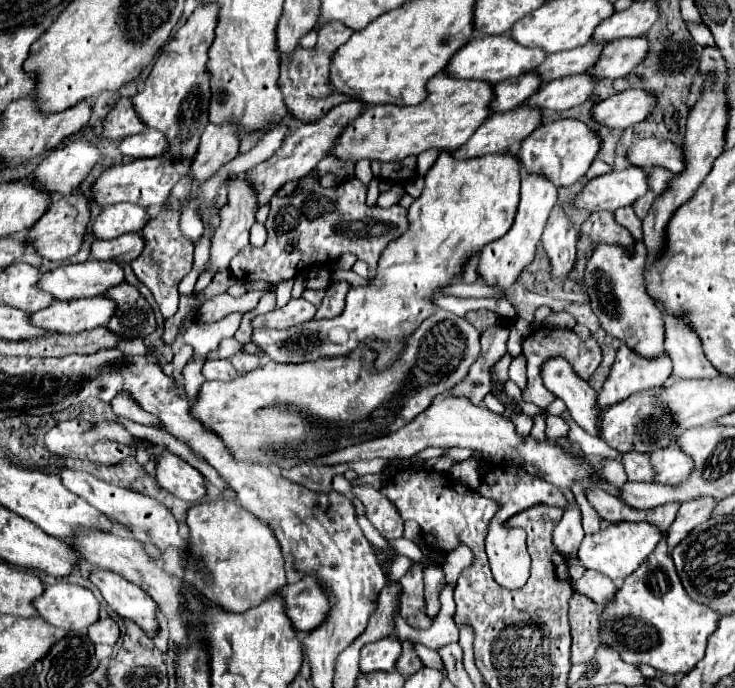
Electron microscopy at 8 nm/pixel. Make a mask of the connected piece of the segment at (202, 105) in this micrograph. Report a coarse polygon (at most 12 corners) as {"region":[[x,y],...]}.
{"region":[[198,4],[162,48],[138,118],[168,138],[174,162],[208,124],[204,68],[218,22]]}

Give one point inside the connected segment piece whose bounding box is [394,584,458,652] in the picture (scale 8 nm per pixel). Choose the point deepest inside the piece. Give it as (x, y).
(443, 631)

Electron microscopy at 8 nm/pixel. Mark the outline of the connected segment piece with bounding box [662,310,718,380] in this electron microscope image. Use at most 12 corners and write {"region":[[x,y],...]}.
{"region":[[662,310],[672,374],[716,378],[702,342],[684,320]]}

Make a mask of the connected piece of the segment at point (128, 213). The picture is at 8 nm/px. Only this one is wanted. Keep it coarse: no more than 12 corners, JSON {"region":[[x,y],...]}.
{"region":[[106,206],[92,224],[96,240],[140,232],[148,222],[142,206]]}

